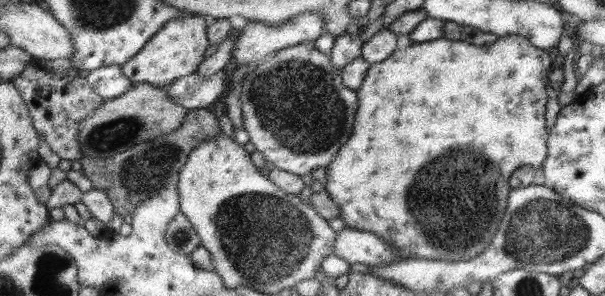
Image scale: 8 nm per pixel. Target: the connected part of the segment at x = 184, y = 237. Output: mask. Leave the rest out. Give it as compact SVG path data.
M178 214L166 228L164 240L167 248L175 255L190 255L200 242L198 236L193 232L193 227L188 220Z

